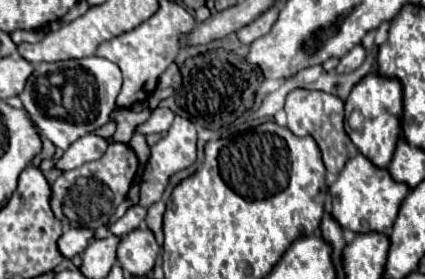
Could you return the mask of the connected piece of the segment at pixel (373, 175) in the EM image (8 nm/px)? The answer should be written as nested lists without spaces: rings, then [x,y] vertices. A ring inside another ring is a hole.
[[[362,154],[348,160],[344,170],[340,172],[338,180],[330,186],[332,196],[332,216],[334,220],[354,234],[360,232],[388,232],[396,220],[398,208],[408,194],[408,186],[394,182],[388,170],[376,168],[368,158]]]

